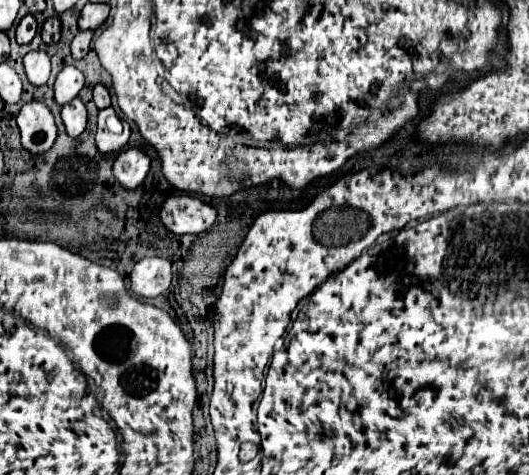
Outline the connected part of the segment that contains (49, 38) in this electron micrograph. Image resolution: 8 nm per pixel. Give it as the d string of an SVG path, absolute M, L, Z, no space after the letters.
M58 16L46 18L46 22L42 26L42 40L46 44L52 44L52 42L60 40L60 18Z

